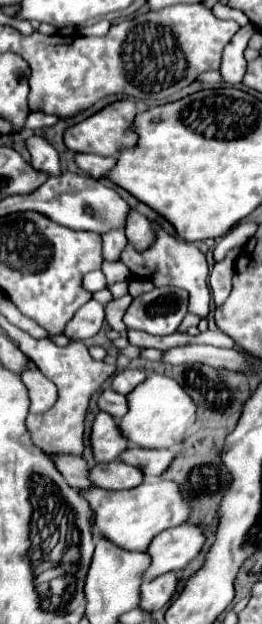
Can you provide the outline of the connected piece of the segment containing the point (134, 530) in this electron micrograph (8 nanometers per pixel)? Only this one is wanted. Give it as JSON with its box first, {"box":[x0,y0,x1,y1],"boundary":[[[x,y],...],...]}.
{"box":[77,479,189,551],"boundary":[[[155,479],[155,483],[141,483],[139,487],[125,491],[105,491],[101,487],[77,491],[93,511],[93,535],[105,535],[105,539],[127,551],[145,551],[157,533],[185,523],[189,515],[187,501],[181,497],[179,487],[165,479]]]}

